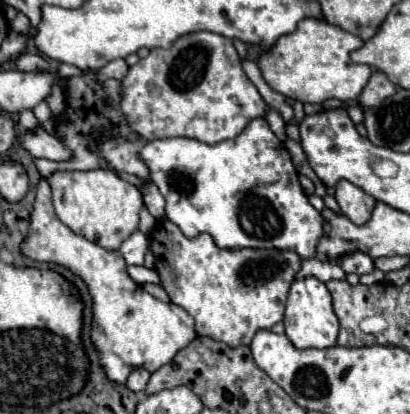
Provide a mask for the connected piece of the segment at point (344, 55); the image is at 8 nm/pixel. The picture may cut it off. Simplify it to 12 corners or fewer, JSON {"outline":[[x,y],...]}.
{"outline":[[302,19],[258,65],[290,99],[358,101],[360,37]]}

